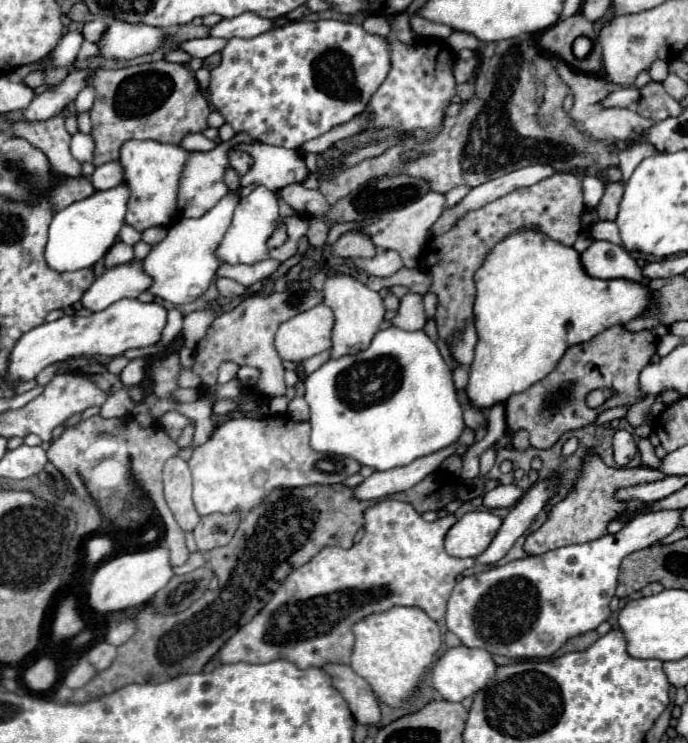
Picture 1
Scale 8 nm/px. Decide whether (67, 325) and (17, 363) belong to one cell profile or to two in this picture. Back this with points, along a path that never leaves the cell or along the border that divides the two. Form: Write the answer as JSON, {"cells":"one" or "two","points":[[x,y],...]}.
{"cells":"one","points":[[55,333],[20,364]]}

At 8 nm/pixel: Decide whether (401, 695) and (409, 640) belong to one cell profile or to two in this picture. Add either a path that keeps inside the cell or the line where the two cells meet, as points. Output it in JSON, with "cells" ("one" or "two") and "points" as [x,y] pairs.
{"cells":"one","points":[[404,676]]}

